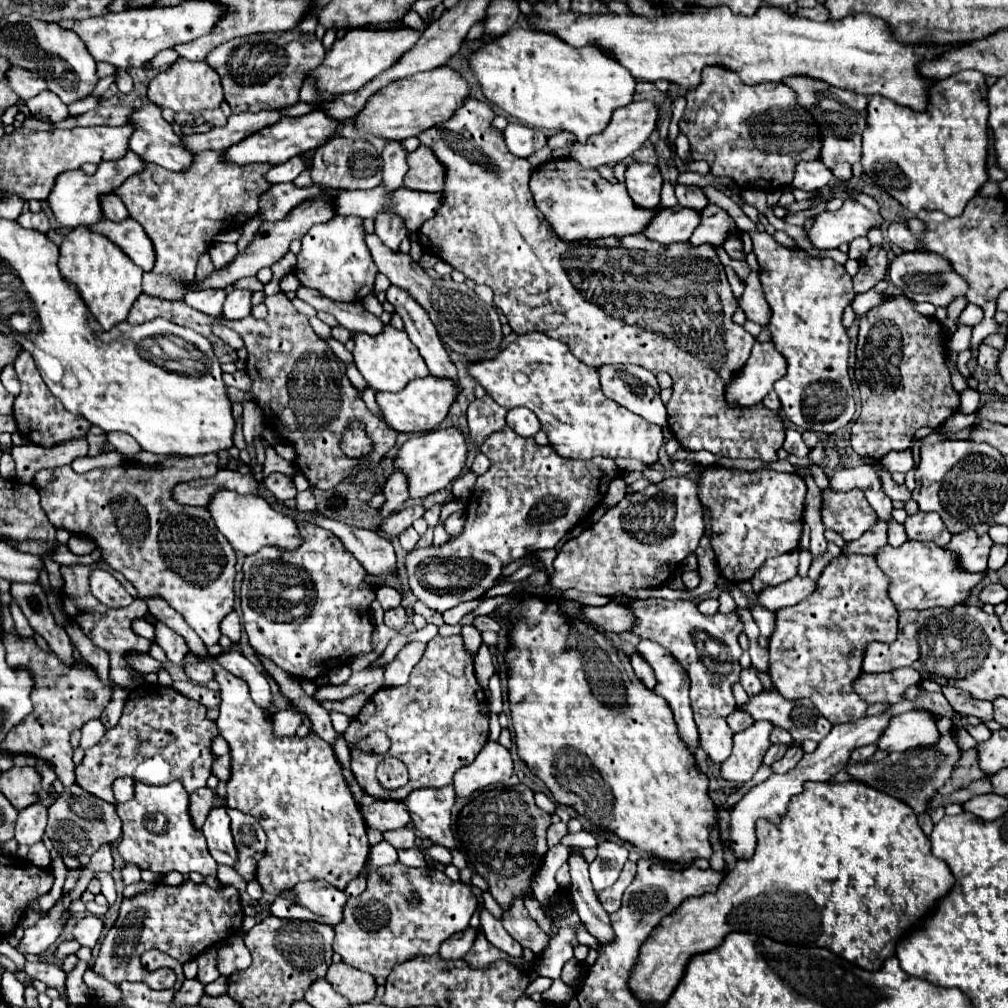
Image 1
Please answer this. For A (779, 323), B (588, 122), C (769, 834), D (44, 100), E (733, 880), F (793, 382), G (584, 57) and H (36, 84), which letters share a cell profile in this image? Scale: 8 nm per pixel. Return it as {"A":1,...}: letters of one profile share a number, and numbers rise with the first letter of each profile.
{"A":1,"B":2,"C":3,"D":4,"E":3,"F":1,"G":2,"H":5}

